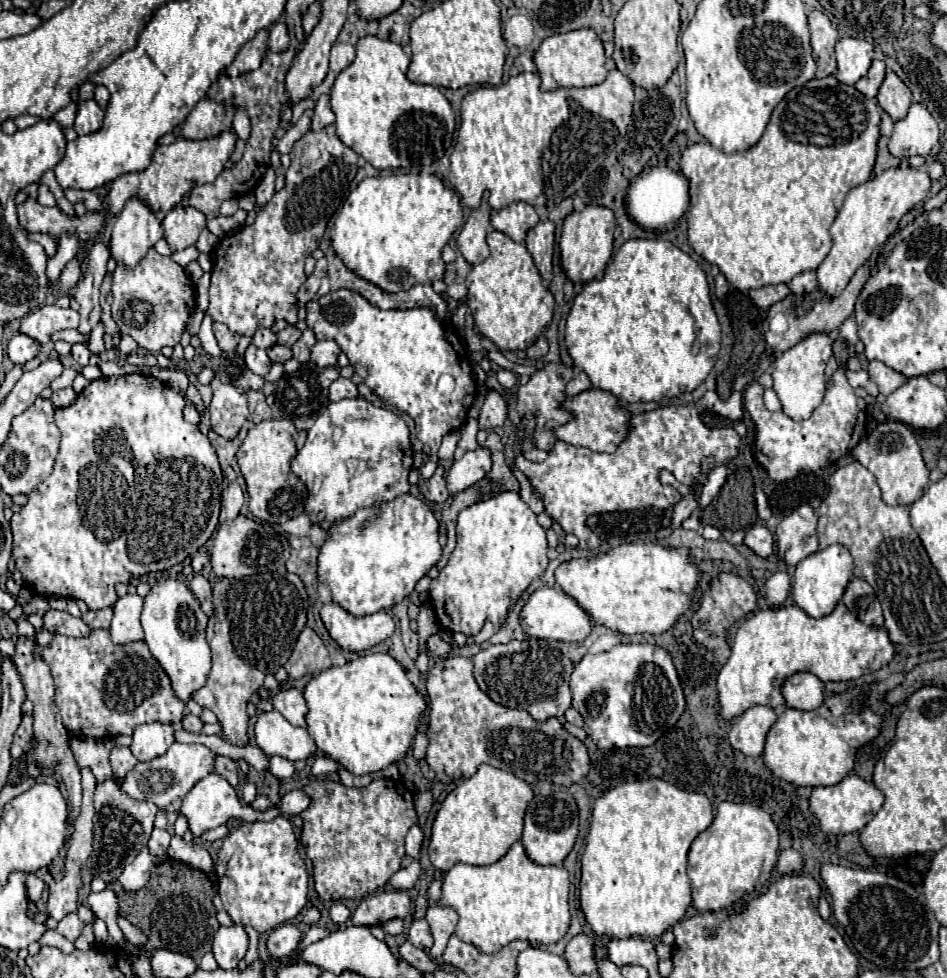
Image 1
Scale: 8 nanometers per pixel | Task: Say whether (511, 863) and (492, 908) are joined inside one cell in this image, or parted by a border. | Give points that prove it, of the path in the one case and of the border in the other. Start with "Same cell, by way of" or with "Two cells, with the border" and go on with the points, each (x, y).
Same cell, by way of (504, 886)

